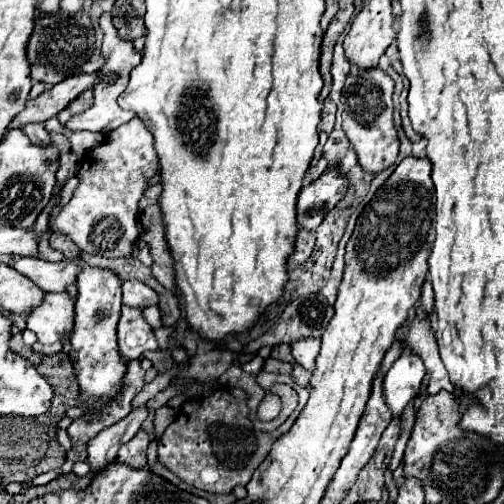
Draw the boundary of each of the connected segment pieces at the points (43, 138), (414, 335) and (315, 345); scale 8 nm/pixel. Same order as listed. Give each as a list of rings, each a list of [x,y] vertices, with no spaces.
[[[29,123],[23,127],[23,131],[35,144],[50,142],[50,134],[44,130],[44,123]]]
[[[414,318],[410,322],[410,326],[404,330],[402,336],[404,344],[408,350],[416,352],[424,364],[426,364],[426,372],[430,372],[430,384],[428,384],[428,394],[436,394],[440,390],[452,392],[454,386],[448,380],[446,368],[438,356],[438,348],[436,348],[436,336],[432,332],[432,320],[430,318]]]
[[[310,338],[310,340],[304,340],[304,342],[296,342],[292,344],[292,356],[294,360],[304,366],[306,370],[314,370],[316,366],[316,356],[320,352],[320,340],[316,338]]]

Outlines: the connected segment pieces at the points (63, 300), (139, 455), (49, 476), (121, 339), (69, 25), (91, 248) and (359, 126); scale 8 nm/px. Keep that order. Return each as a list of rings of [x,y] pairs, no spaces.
[[[48,292],[44,300],[32,308],[28,314],[28,330],[38,336],[42,344],[58,342],[63,346],[63,351],[68,354],[71,350],[70,341],[64,334],[72,330],[74,322],[74,300],[66,292]]]
[[[138,432],[128,444],[124,444],[118,452],[118,462],[128,464],[130,468],[144,468],[146,464],[146,448],[148,448],[148,434]]]
[[[60,468],[49,470],[48,472],[38,475],[36,478],[34,478],[32,480],[32,485],[45,485],[64,474],[65,473]]]
[[[126,304],[122,306],[116,332],[118,332],[118,352],[124,354],[126,360],[140,358],[144,352],[158,348],[152,328],[144,320],[138,308],[132,308]]]
[[[80,10],[74,16],[64,16],[64,14],[44,16],[44,12],[36,12],[34,32],[26,44],[30,76],[34,82],[44,82],[48,86],[62,82],[64,78],[80,72],[82,64],[90,60],[92,52],[94,52],[94,32],[88,12]]]
[[[140,118],[112,130],[106,140],[96,146],[82,162],[78,172],[78,188],[68,204],[52,216],[52,232],[66,234],[88,254],[106,258],[126,258],[138,238],[138,200],[148,180],[158,172],[158,156],[154,152],[152,134]]]
[[[380,68],[352,72],[342,90],[342,126],[358,154],[358,164],[370,174],[378,174],[390,168],[398,156],[400,142],[392,120],[392,90],[392,78]]]

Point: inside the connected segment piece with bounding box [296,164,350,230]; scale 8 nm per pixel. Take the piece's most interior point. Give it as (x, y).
(317, 199)

